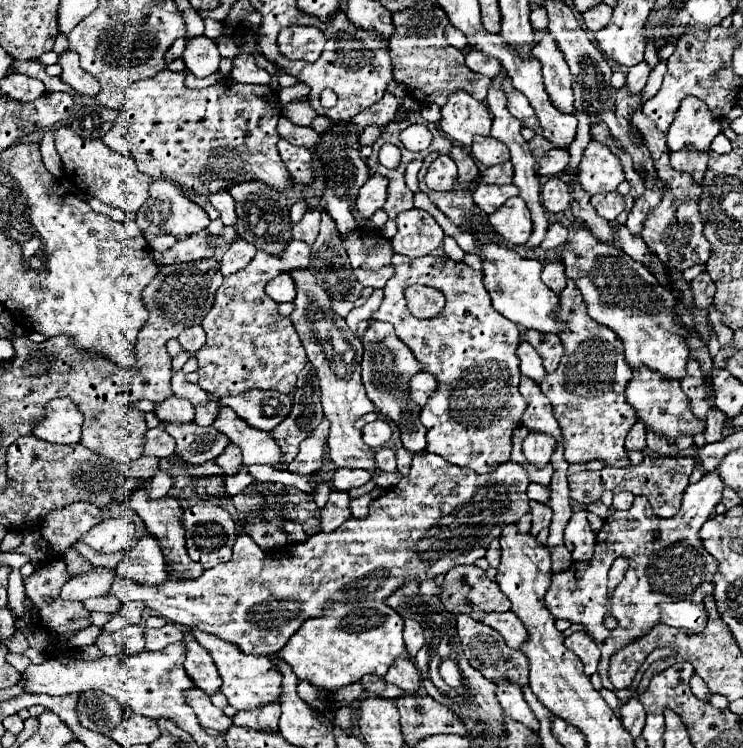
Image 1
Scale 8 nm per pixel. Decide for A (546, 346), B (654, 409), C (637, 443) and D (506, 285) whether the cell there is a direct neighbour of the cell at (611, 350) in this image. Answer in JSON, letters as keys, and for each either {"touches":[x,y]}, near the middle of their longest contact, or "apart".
{"A":{"touches":[562,354]},"B":{"touches":[626,398]},"C":{"touches":[626,436]},"D":{"touches":[558,318]}}

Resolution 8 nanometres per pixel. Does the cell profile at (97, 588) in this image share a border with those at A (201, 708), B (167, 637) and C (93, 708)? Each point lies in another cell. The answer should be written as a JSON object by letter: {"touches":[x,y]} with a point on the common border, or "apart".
{"A":"apart","B":"apart","C":"apart"}

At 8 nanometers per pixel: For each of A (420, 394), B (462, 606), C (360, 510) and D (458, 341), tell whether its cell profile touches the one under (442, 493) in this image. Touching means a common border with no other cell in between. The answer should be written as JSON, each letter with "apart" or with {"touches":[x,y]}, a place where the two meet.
{"A":"apart","B":{"touches":[457,565]},"C":{"touches":[367,511]},"D":{"touches":[464,466]}}

